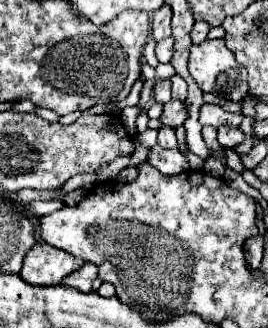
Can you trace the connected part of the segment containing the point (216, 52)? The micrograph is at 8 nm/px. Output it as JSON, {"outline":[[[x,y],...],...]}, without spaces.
{"outline":[[[206,39],[190,47],[190,75],[204,93],[240,101],[248,93],[246,69],[234,59],[222,39]]]}

